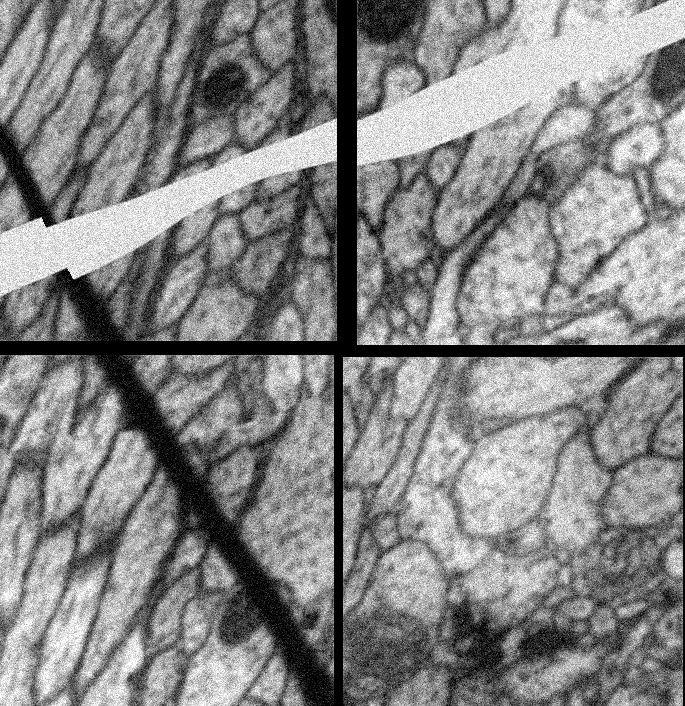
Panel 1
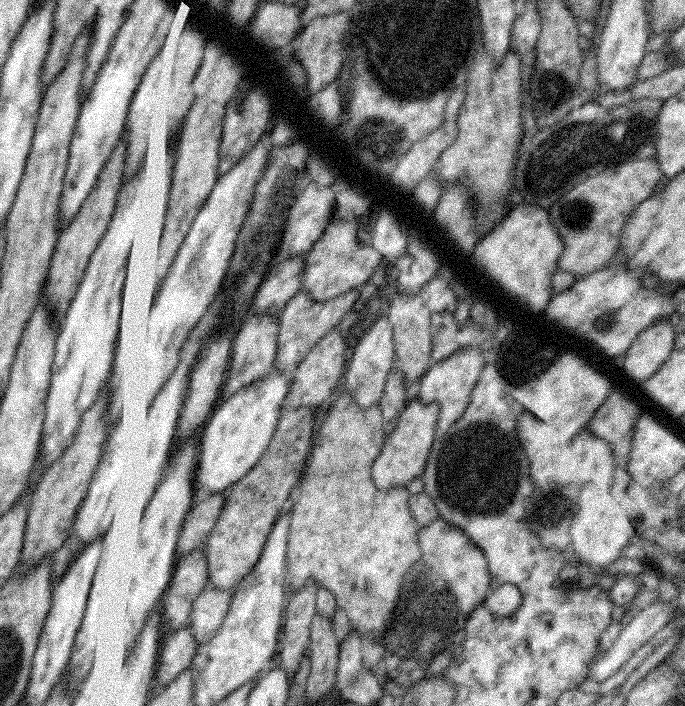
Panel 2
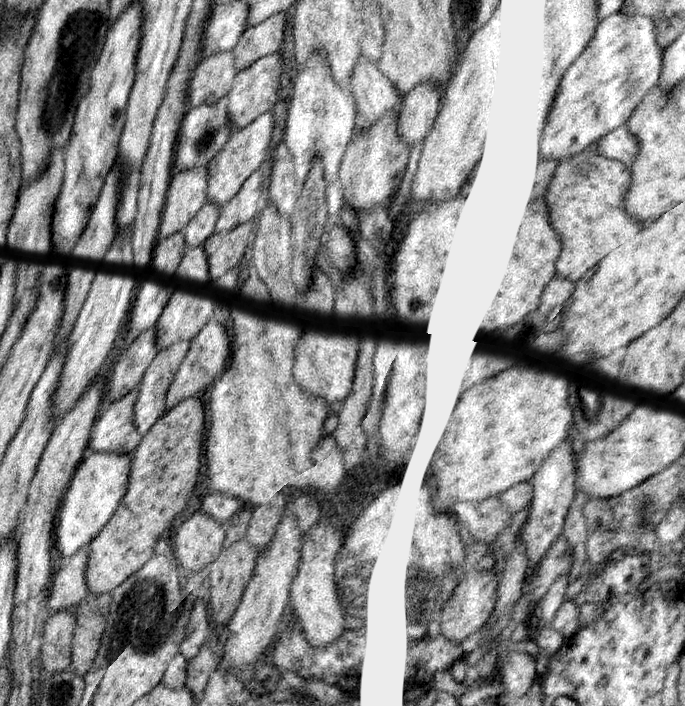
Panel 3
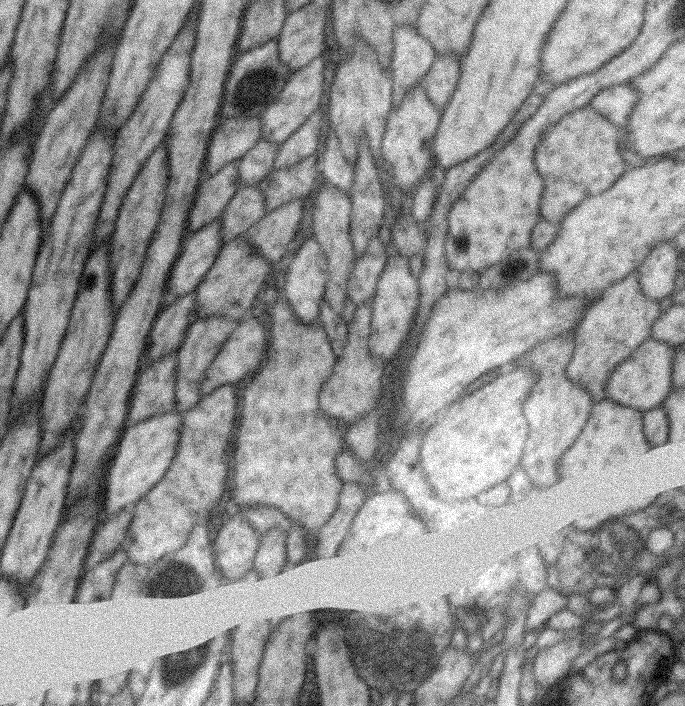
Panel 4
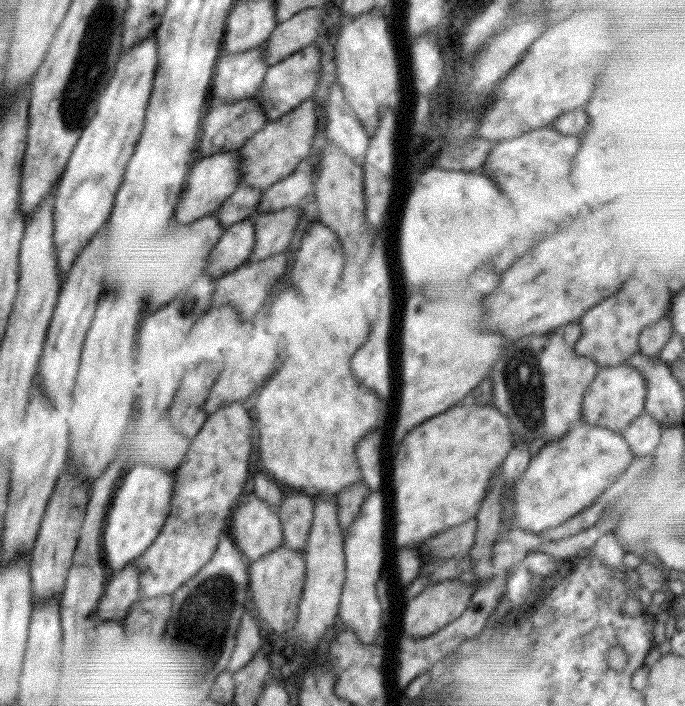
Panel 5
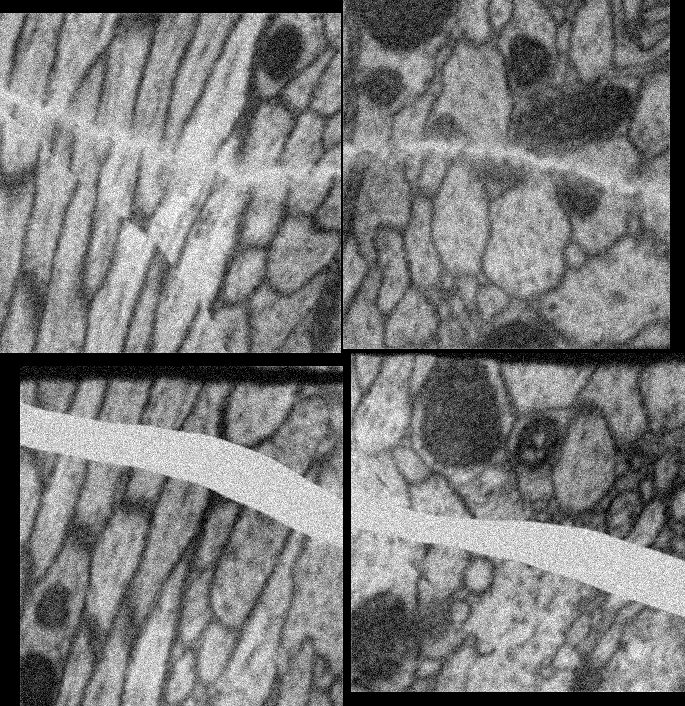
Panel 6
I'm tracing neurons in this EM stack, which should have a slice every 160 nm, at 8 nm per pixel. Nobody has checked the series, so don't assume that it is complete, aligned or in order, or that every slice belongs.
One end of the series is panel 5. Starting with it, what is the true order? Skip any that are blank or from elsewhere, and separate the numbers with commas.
5, 3, 4, 1, 2, 6

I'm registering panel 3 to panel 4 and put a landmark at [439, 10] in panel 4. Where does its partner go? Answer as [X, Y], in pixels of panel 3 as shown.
[416, 68]

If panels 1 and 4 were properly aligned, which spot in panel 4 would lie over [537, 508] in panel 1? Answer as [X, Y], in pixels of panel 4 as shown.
[514, 463]

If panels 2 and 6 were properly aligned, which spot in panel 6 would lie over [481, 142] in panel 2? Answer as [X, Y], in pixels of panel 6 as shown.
[461, 92]

